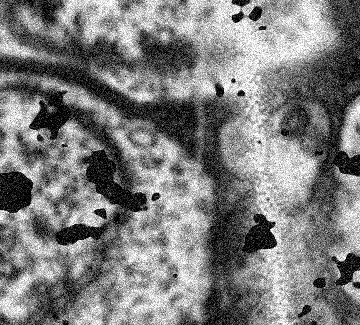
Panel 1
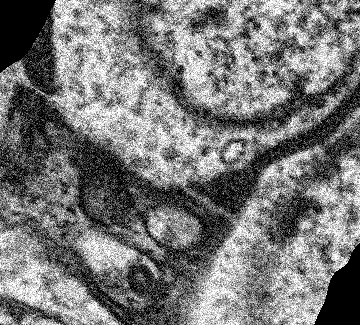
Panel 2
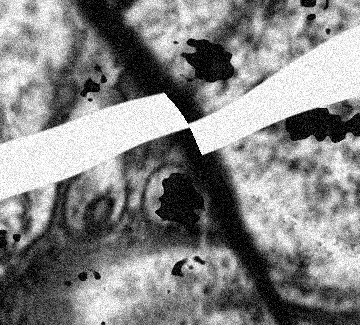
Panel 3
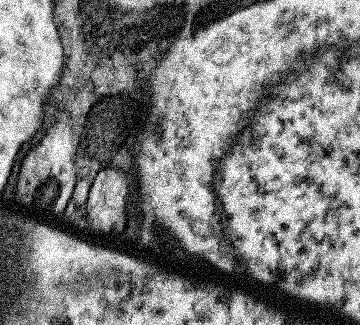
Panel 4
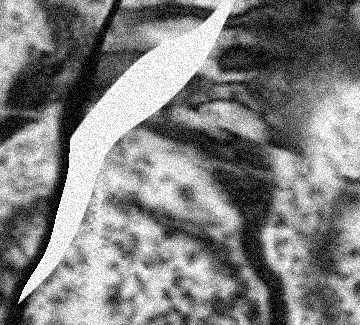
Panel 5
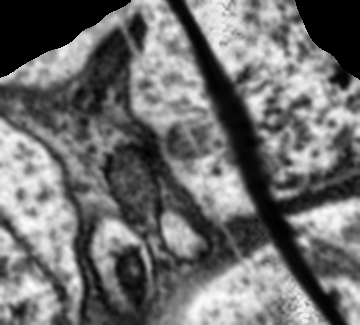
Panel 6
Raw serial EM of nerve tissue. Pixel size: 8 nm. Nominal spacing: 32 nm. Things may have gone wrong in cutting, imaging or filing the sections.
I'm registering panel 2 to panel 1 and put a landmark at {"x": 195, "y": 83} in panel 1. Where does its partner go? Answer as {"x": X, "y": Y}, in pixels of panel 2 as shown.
{"x": 249, "y": 224}

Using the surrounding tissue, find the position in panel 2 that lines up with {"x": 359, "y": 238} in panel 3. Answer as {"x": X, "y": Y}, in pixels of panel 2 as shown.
{"x": 333, "y": 22}

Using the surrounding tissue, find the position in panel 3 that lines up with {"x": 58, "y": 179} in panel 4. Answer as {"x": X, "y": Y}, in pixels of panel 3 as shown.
{"x": 107, "y": 199}

